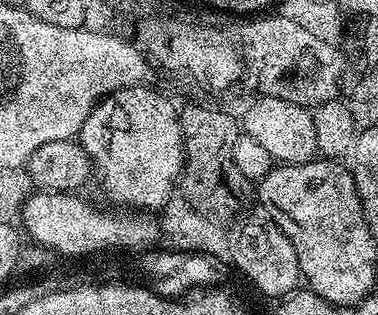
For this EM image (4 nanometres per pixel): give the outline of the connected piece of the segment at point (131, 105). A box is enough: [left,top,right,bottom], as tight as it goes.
[80,86,183,209]

